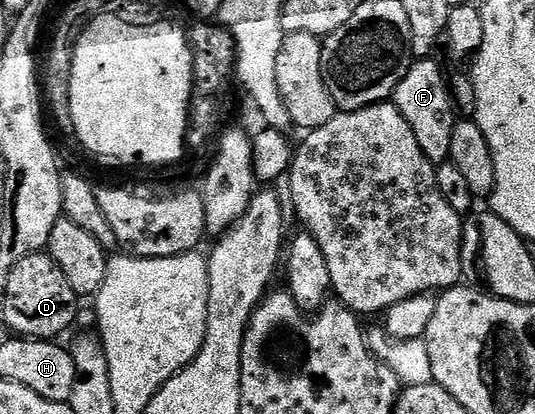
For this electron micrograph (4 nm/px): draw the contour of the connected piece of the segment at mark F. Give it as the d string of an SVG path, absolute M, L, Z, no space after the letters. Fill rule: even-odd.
M420 58L413 63L412 69L398 82L394 103L406 118L410 130L414 130L414 139L422 146L422 154L430 158L434 165L443 164L450 154L450 137L454 134L454 126L458 113L452 103L449 81L444 80L444 72L435 64L435 59Z

